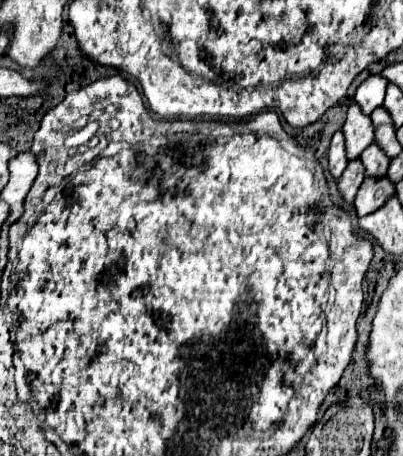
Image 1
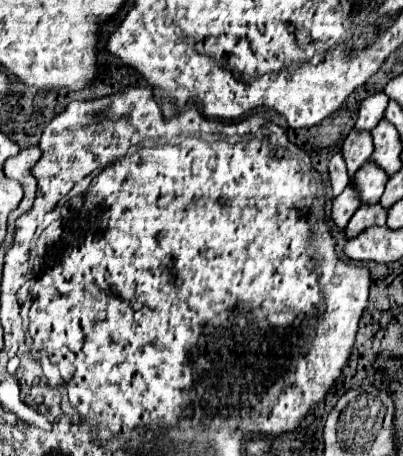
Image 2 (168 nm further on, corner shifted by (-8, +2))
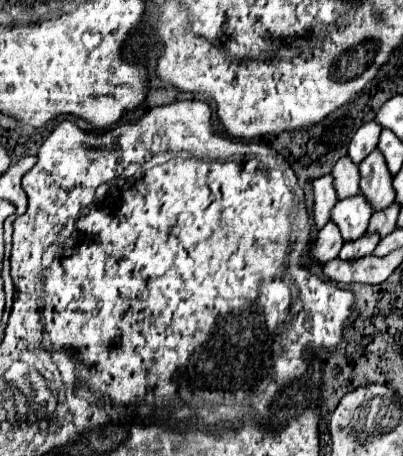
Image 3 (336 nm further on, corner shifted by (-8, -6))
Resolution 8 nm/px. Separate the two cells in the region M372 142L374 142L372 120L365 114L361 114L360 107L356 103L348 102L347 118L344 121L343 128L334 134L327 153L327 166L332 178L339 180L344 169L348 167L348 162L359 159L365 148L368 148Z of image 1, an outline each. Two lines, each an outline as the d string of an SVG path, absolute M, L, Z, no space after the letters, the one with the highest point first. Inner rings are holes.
M351 101L347 104L347 118L341 134L344 136L345 157L348 162L359 159L365 148L374 142L372 120L361 114L360 107Z
M336 131L331 139L327 153L327 162L332 178L339 180L344 169L348 167L348 160L345 157L344 136L341 134L341 131Z

